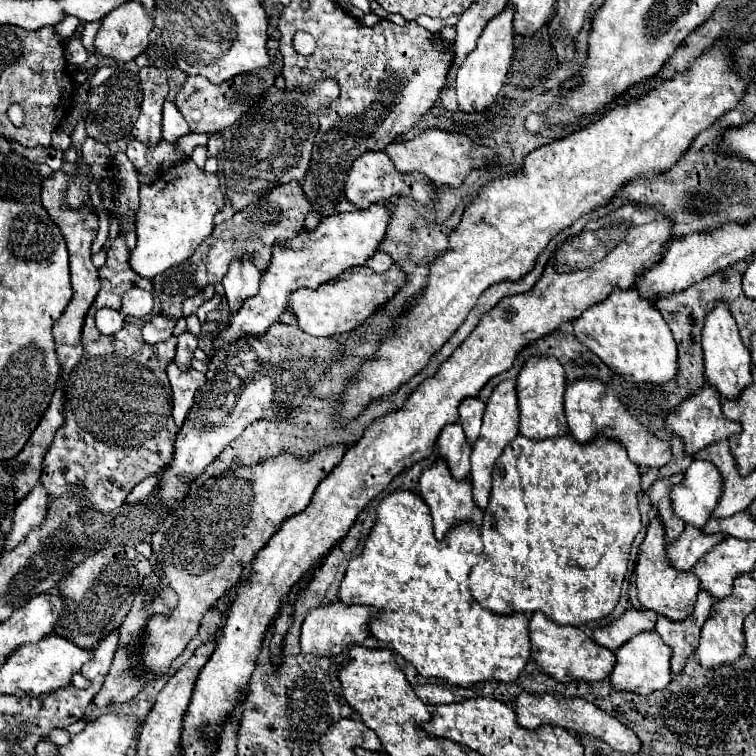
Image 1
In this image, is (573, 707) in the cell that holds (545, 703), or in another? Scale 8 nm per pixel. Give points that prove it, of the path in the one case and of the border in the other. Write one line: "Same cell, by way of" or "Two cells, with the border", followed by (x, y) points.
Same cell, by way of (557, 709)

